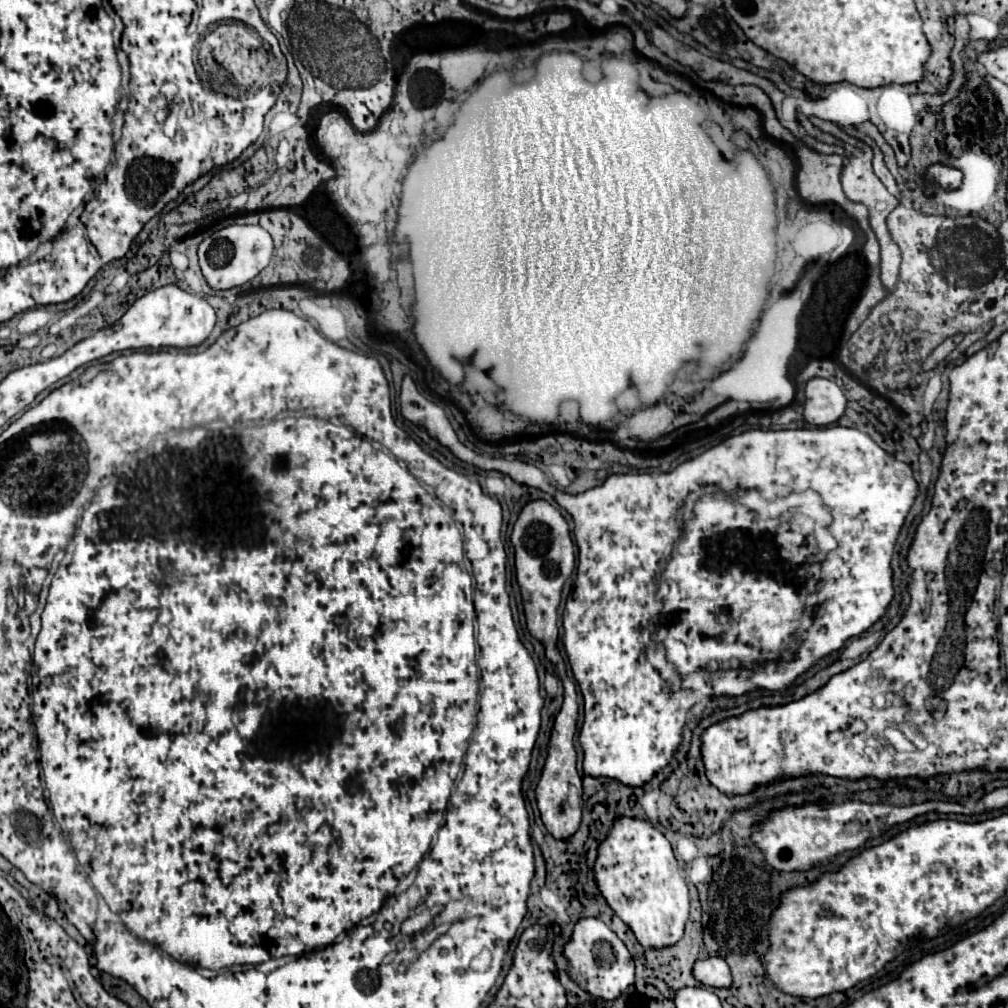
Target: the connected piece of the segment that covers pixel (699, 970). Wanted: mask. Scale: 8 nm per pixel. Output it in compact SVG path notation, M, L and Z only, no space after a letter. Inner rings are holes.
M707 956L707 958L695 960L691 972L705 986L719 986L719 988L723 988L723 986L731 984L729 966L725 964L725 960L717 958L717 956Z

